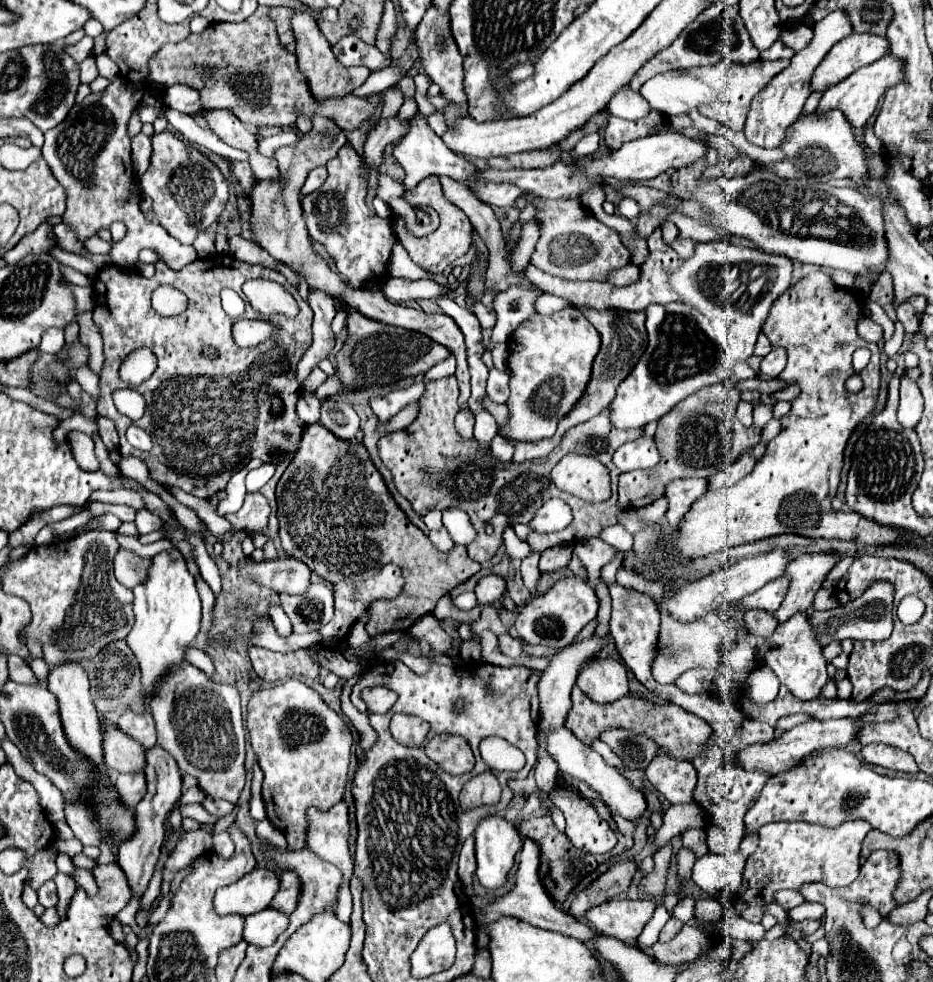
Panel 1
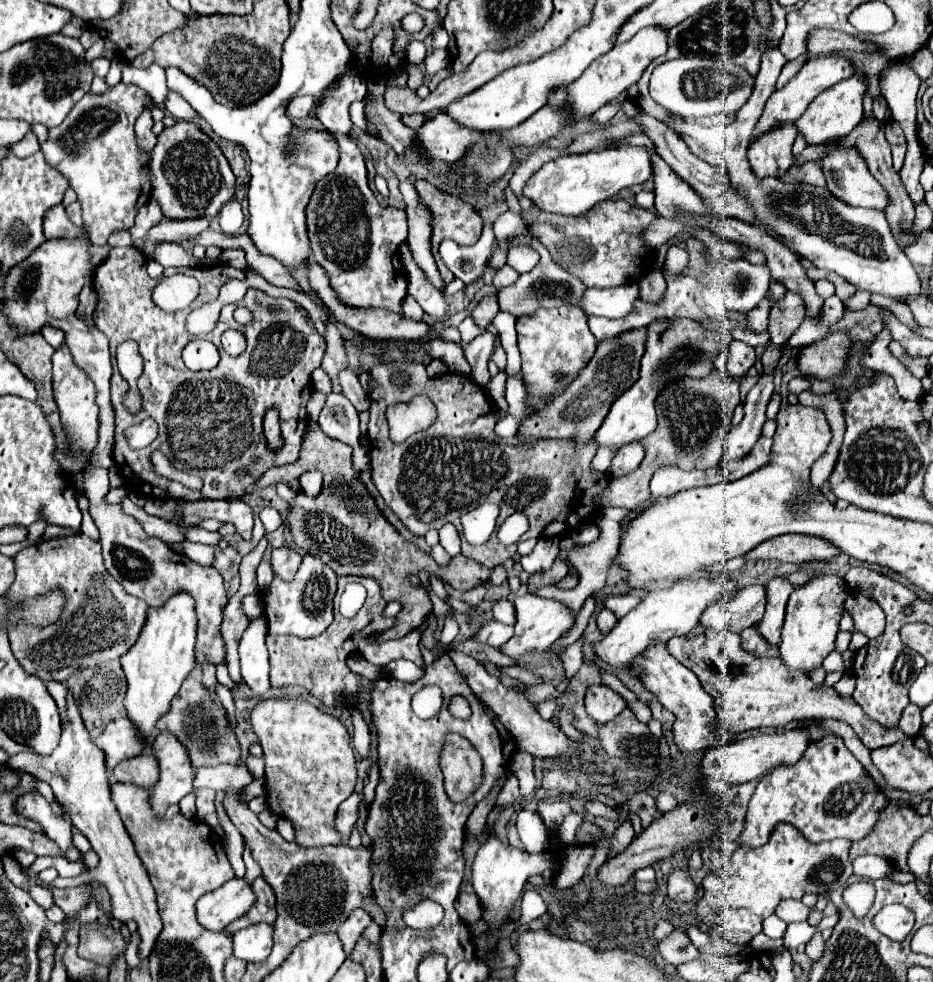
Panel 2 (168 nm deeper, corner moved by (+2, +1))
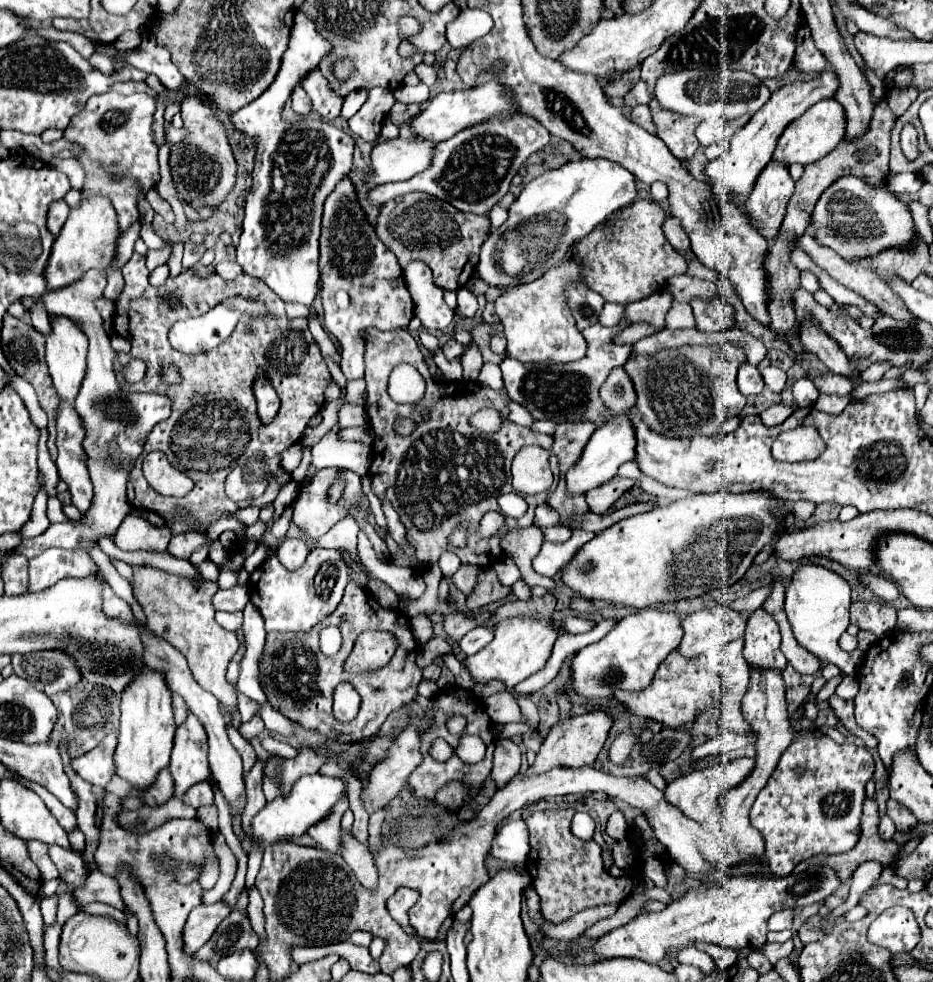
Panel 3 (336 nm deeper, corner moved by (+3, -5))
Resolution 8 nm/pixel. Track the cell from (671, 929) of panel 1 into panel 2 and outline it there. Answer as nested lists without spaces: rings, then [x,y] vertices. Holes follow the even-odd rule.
[[[674,930],[664,942],[658,944],[658,948],[664,960],[674,966],[686,964],[700,956],[700,952],[694,948],[694,944],[690,944],[690,938],[682,930]]]

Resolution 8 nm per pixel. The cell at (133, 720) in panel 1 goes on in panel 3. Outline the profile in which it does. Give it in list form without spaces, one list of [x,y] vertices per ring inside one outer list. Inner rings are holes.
[[[111,732],[101,740],[97,748],[79,758],[73,758],[71,764],[83,780],[91,782],[93,786],[105,788],[107,782],[115,776],[115,762],[113,762],[115,748],[117,748],[117,732]]]

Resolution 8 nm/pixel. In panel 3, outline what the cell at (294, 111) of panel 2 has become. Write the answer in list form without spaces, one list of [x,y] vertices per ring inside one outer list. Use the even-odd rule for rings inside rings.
[[[299,86],[293,96],[291,96],[291,108],[295,114],[299,116],[307,116],[311,112],[311,106],[309,106],[309,96],[305,94],[305,90]]]

